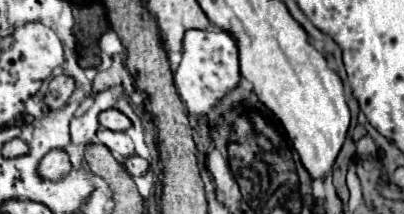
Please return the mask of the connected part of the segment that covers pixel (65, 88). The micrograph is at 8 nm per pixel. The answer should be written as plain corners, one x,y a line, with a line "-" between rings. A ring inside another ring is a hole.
70,76
52,78
52,82
48,86
48,92
44,96
44,104
48,106
48,110
58,110
58,108
66,106
66,102
72,96
74,88
76,88
76,84

